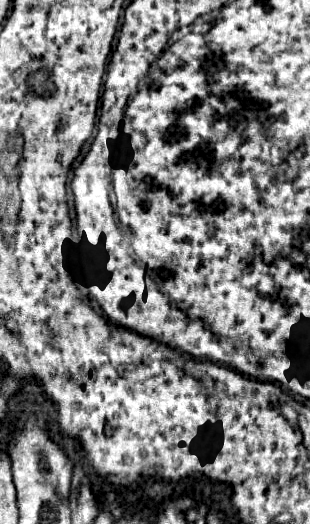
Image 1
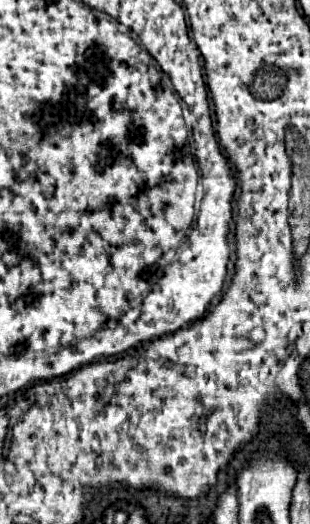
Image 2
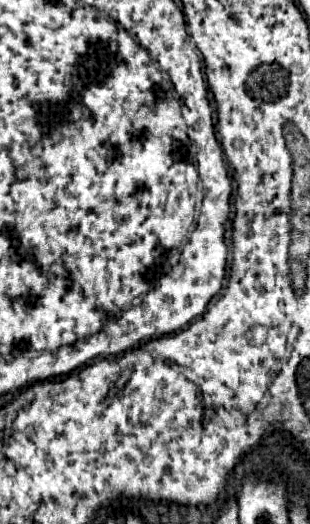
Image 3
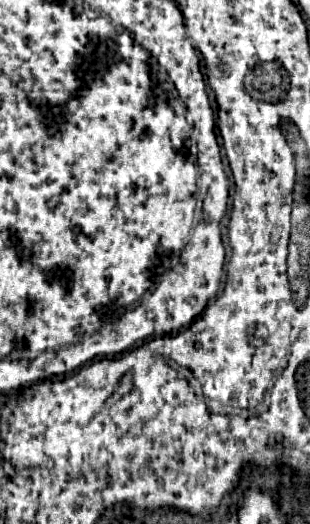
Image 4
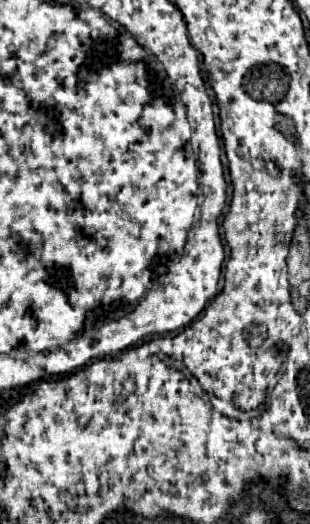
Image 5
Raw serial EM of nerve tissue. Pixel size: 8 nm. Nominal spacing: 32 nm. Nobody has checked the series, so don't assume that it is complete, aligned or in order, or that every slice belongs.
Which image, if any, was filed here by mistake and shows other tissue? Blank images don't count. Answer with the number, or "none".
none

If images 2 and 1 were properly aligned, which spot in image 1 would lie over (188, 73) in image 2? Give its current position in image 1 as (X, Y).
(121, 73)

